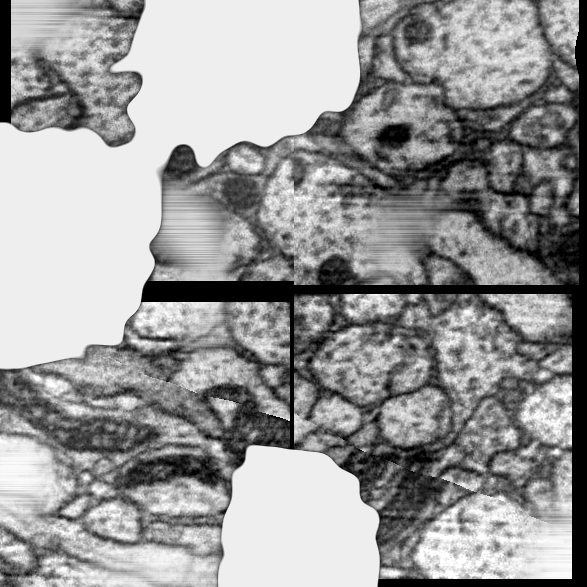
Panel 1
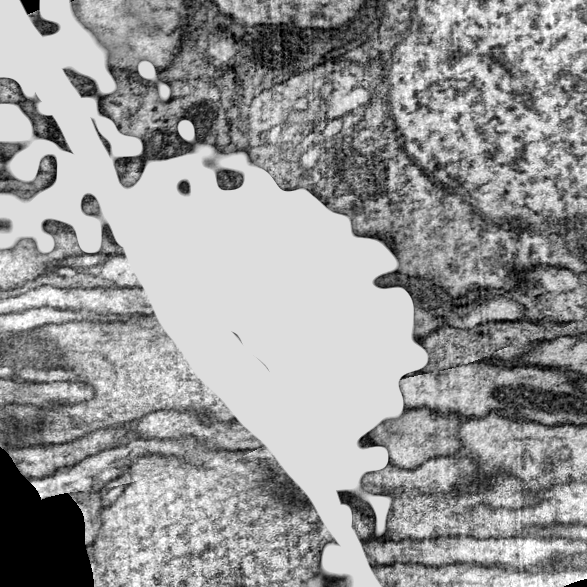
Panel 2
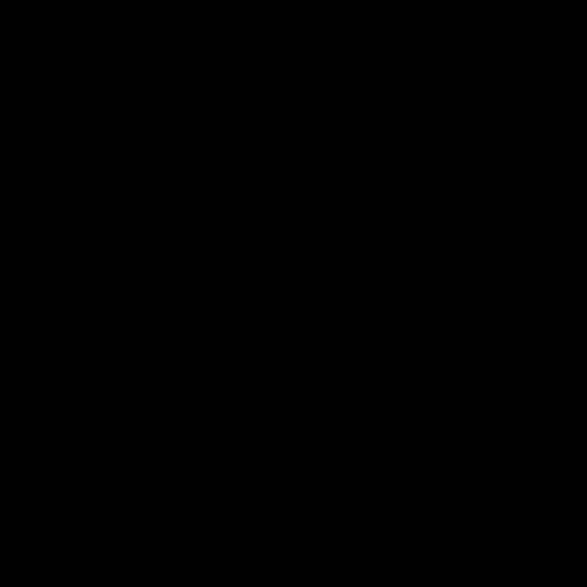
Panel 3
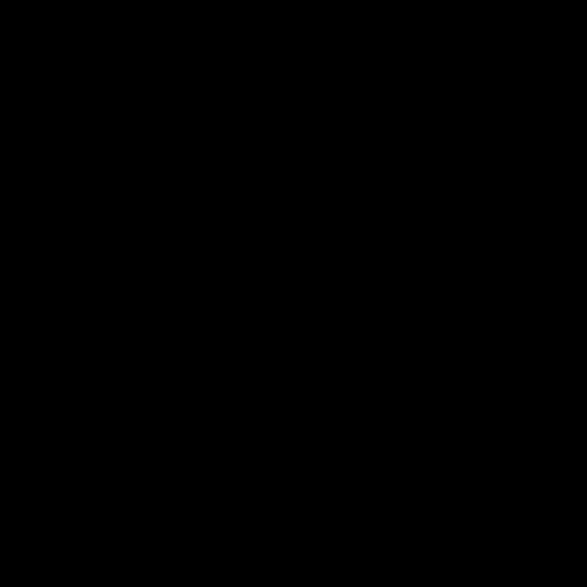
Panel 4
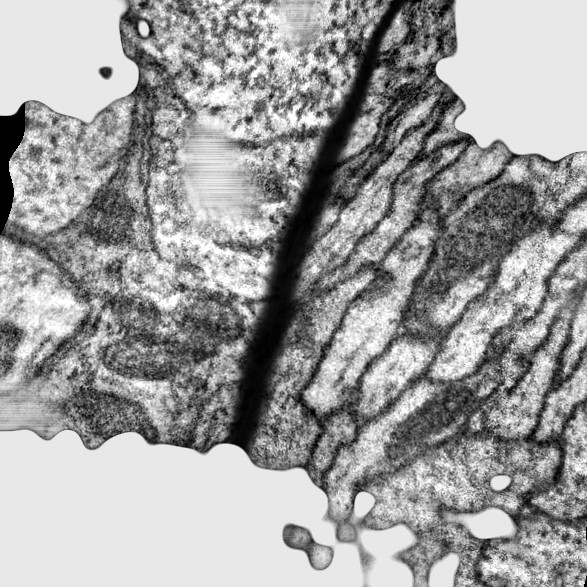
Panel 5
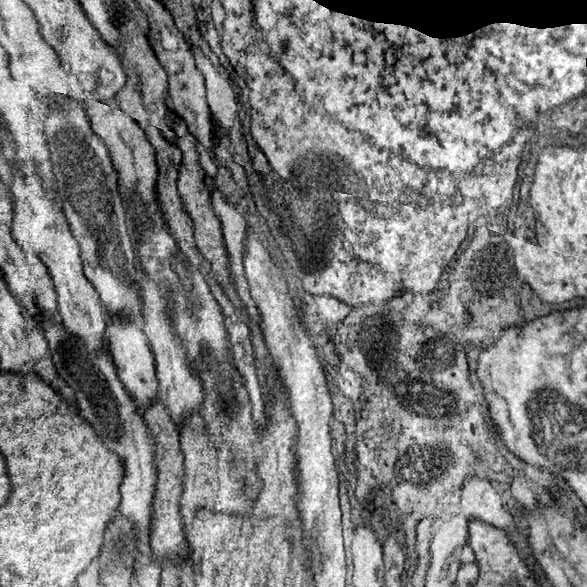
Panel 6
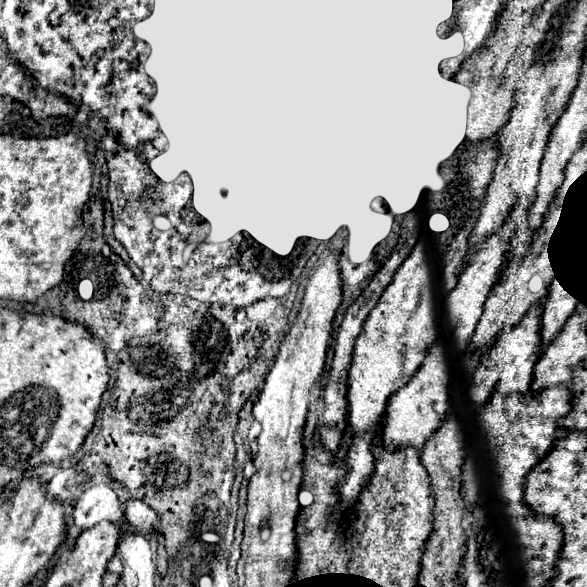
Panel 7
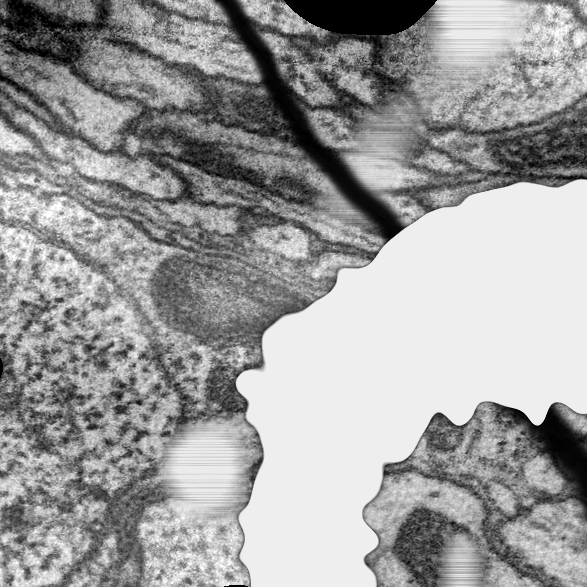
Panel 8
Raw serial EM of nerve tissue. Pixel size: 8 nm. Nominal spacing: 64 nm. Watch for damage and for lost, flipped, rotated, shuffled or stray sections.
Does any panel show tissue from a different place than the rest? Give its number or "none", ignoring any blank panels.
1

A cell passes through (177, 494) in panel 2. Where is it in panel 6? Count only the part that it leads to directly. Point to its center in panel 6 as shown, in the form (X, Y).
(65, 485)

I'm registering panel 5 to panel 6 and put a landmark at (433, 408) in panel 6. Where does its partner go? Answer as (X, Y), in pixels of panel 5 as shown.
(129, 369)

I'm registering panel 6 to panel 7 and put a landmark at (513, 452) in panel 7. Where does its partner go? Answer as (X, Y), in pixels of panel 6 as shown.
(15, 442)

